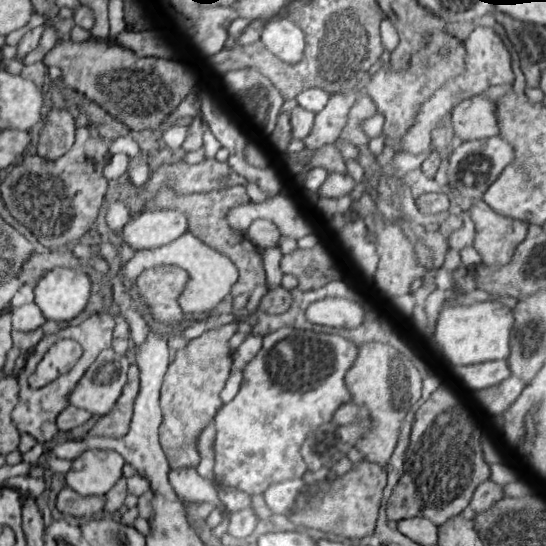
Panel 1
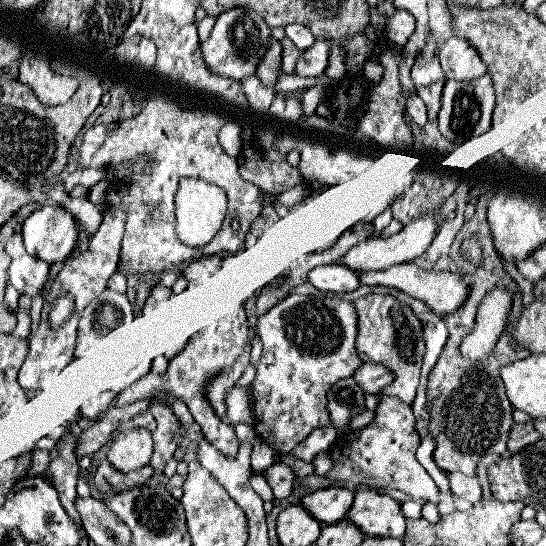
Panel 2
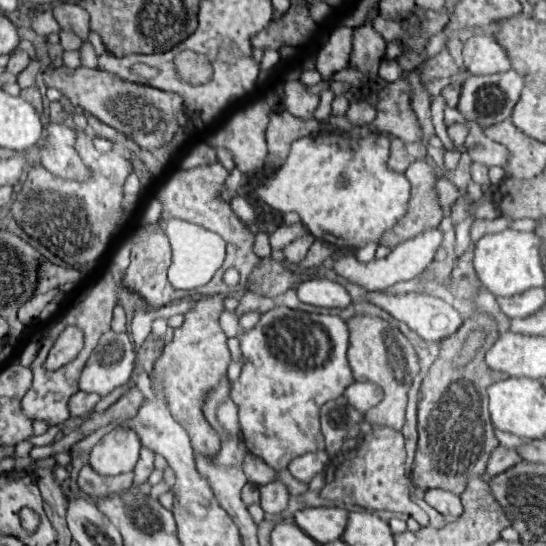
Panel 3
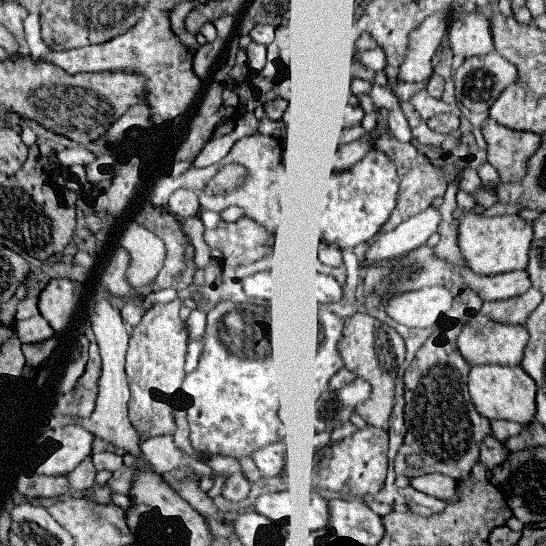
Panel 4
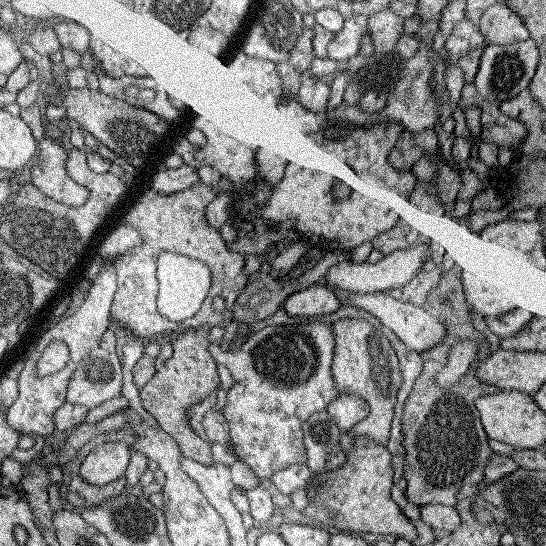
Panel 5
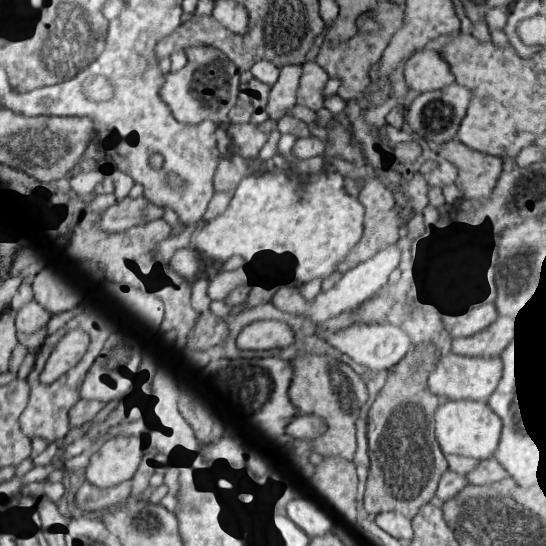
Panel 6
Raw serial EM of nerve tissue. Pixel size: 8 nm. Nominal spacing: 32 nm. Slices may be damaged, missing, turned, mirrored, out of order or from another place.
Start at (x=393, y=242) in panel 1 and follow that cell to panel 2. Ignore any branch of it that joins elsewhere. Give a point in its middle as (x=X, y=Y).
(x=431, y=187)

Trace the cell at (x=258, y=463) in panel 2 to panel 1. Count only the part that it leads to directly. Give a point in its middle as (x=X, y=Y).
(x=231, y=499)

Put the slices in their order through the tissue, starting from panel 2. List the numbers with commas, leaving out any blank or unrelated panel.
2, 5, 3, 6, 1, 4

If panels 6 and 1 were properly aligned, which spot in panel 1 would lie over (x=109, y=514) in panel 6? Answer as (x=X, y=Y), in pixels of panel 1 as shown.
(x=84, y=521)

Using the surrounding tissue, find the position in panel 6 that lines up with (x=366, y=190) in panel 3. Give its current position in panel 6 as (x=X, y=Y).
(x=316, y=219)

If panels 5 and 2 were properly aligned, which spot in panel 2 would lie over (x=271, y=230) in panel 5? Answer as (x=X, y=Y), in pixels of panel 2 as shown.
(x=278, y=166)

